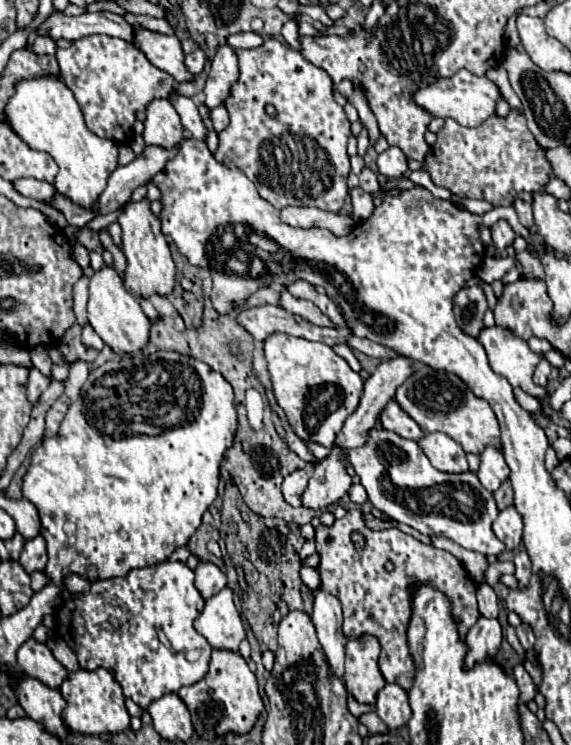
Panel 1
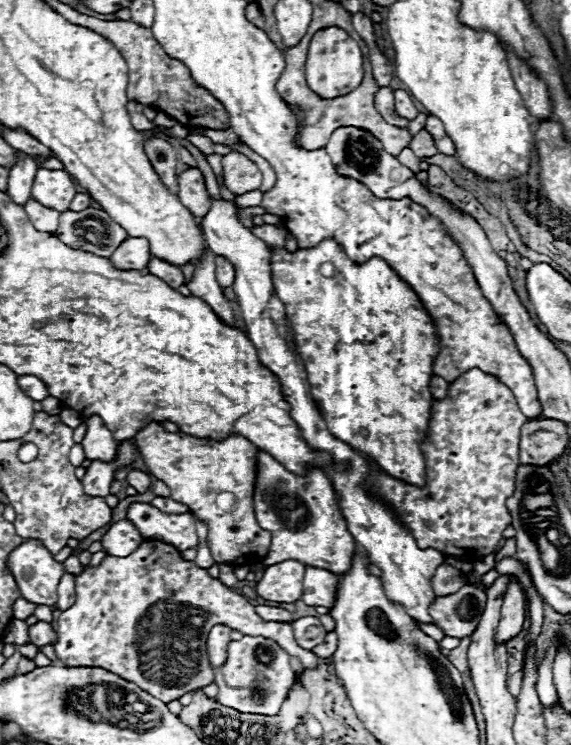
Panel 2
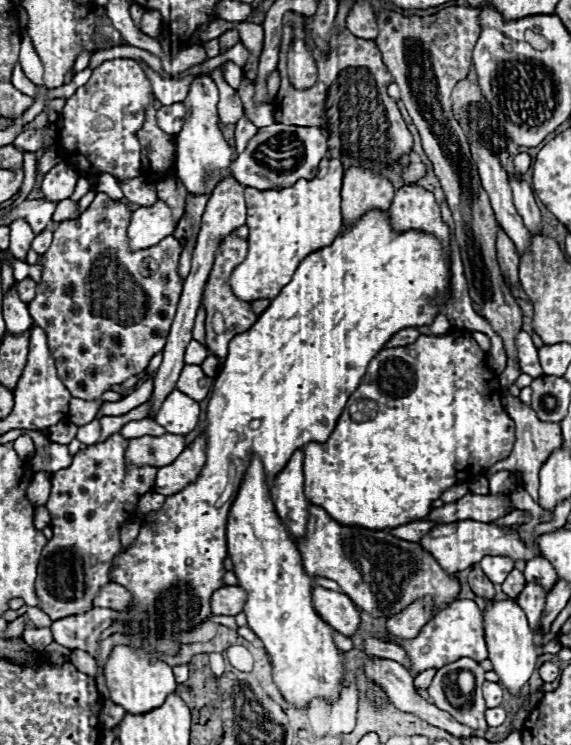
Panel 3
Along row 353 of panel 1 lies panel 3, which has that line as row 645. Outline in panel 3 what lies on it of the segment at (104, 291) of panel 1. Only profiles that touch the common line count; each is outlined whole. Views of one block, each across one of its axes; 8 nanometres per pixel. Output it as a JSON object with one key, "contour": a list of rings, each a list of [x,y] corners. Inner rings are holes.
{"contour":[[[124,644],[112,648],[104,666],[104,676],[110,690],[110,700],[114,704],[120,704],[126,712],[134,712],[134,714],[146,714],[162,706],[166,696],[176,690],[172,668],[166,662],[158,660],[152,652],[144,648],[134,648]]]}

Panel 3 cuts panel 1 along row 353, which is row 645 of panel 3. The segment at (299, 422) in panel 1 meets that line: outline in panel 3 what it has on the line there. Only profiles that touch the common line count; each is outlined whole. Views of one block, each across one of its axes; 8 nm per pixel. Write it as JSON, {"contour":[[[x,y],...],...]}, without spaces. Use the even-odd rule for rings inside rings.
{"contour":[[[256,454],[250,456],[244,480],[230,506],[226,540],[238,578],[236,586],[248,594],[242,612],[270,654],[274,682],[284,698],[298,708],[308,706],[314,696],[336,700],[342,690],[344,652],[334,646],[332,628],[312,608],[312,578],[302,572],[302,560],[298,560],[298,550],[290,544],[292,538],[274,510],[264,466]]]}

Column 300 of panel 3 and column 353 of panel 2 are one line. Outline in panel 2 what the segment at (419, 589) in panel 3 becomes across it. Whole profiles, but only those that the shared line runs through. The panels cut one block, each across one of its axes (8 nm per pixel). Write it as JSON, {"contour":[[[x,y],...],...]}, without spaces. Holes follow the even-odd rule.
{"contour":[[[258,452],[254,512],[258,524],[272,534],[270,552],[264,558],[266,566],[282,560],[298,560],[338,576],[350,570],[356,542],[348,532],[348,522],[340,510],[334,486],[322,470],[312,470],[308,476],[300,478],[288,472],[270,454]]]}

